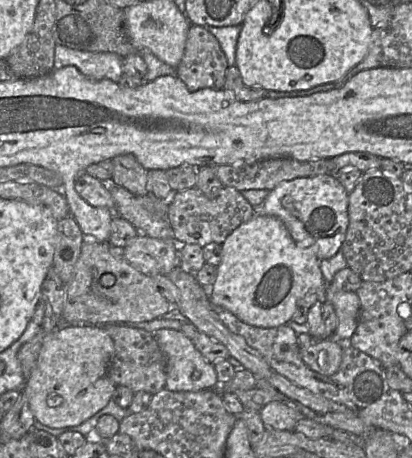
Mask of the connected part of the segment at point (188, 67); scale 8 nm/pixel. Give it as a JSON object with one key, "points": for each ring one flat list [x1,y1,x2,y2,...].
{"points":[[192,24,176,75,190,91,223,89,228,69,217,38,205,27]]}

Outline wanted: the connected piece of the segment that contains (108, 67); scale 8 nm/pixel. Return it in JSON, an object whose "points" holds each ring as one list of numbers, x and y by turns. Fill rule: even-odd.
{"points":[[57,44,55,46,54,69,74,66,92,80,109,79,117,83,124,75,122,65,122,57,115,53,81,51]]}

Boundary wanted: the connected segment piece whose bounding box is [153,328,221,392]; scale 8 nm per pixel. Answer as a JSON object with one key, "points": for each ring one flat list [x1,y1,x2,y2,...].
{"points":[[159,329,153,333,166,361,165,389,173,392,198,392,217,389,214,365,196,349,180,330]]}

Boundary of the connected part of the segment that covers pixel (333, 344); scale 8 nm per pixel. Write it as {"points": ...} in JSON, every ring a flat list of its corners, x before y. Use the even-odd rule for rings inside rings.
{"points":[[332,339,316,340,308,347,300,347,299,354,311,370,331,376,342,362,342,344]]}

